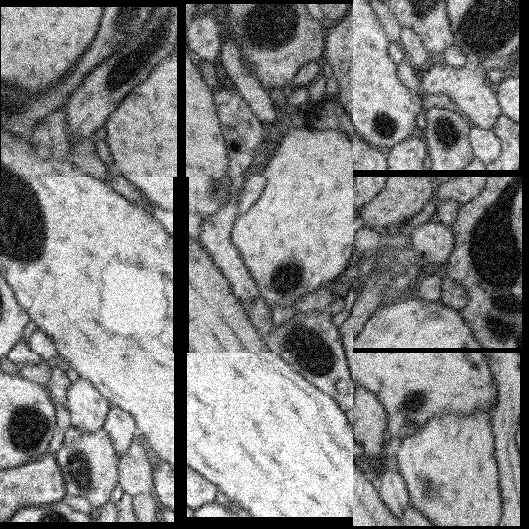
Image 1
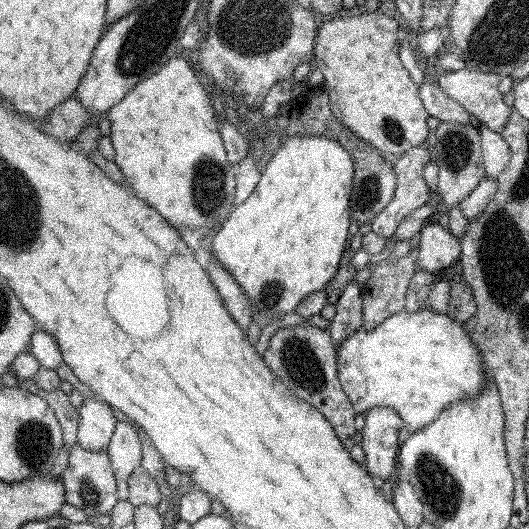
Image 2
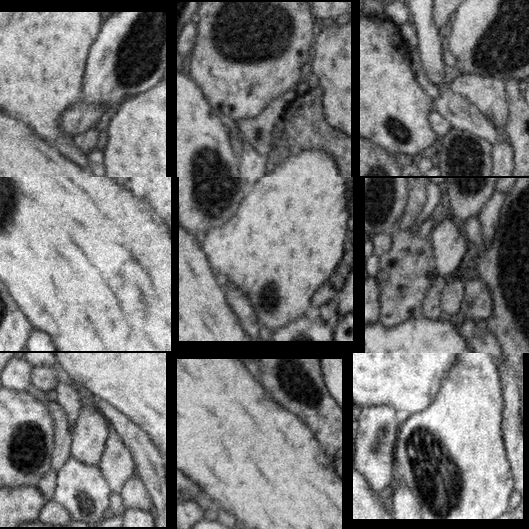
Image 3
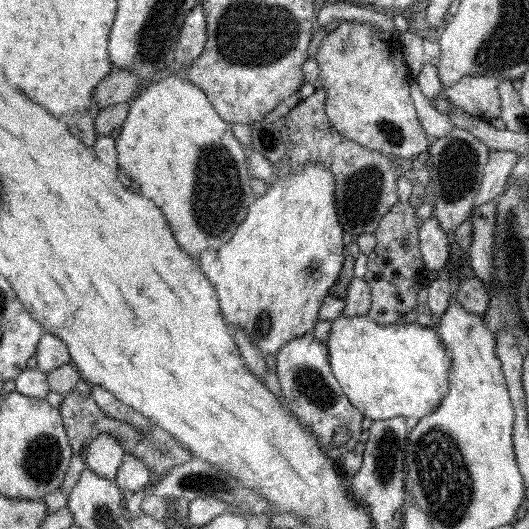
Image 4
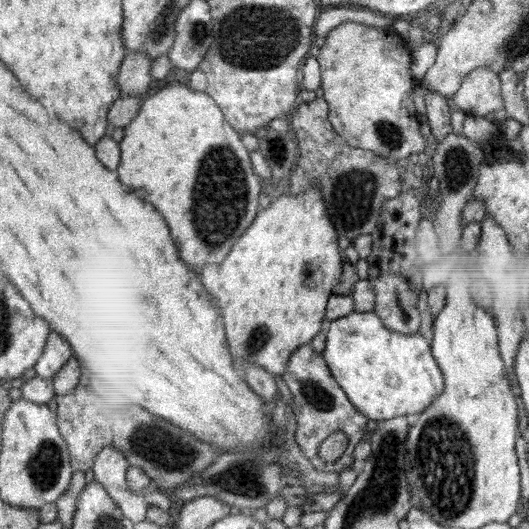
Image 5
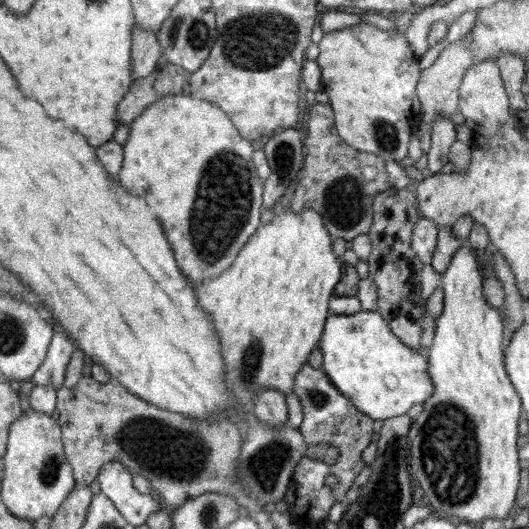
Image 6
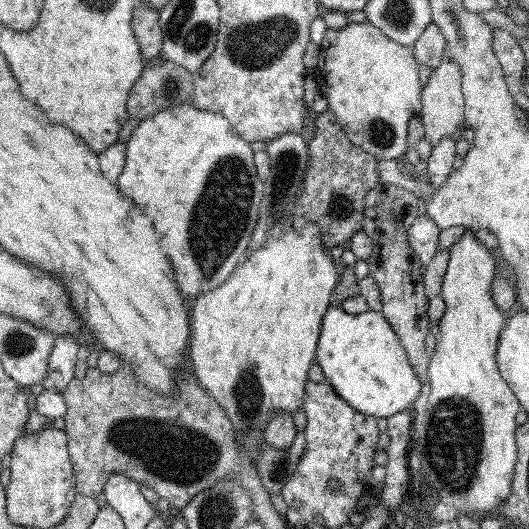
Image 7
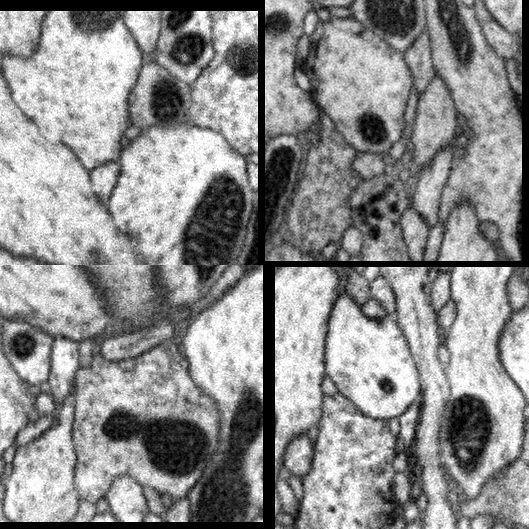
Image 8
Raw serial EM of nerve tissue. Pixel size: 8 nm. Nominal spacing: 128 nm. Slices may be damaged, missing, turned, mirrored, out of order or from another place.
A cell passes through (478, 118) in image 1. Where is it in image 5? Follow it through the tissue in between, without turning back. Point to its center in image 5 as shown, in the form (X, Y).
(481, 94)

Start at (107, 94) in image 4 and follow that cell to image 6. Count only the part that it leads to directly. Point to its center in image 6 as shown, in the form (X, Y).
(145, 46)

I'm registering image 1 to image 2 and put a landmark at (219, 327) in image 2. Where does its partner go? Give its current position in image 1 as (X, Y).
(232, 326)

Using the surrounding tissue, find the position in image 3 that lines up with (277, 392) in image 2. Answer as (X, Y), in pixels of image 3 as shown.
(266, 398)

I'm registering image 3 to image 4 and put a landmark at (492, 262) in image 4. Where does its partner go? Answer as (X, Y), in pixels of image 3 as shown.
(504, 263)

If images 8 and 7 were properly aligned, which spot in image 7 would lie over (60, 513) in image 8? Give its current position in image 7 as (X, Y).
(62, 521)

